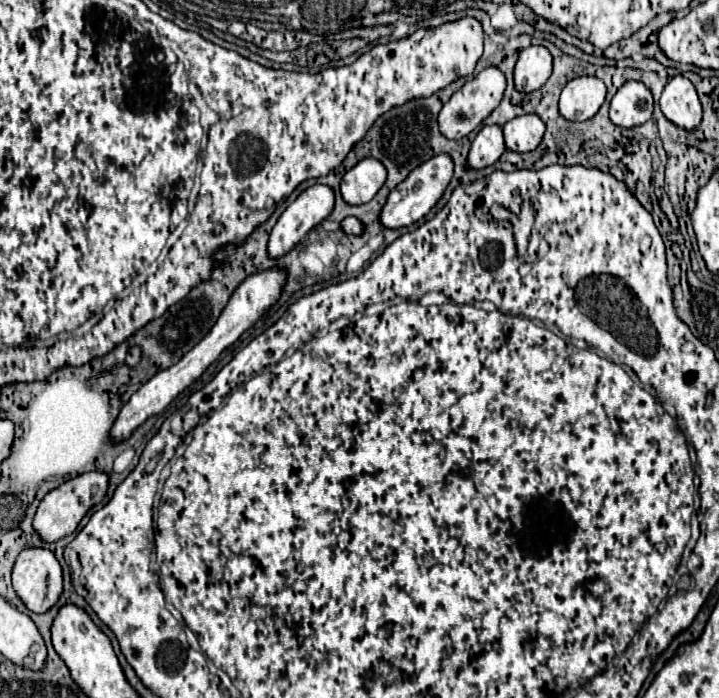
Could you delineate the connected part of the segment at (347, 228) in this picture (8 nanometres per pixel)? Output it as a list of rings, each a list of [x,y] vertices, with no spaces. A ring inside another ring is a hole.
[[[354,216],[344,218],[344,220],[340,222],[340,228],[342,228],[346,234],[362,234],[362,230],[364,230],[362,222],[360,222],[358,218],[354,218]]]

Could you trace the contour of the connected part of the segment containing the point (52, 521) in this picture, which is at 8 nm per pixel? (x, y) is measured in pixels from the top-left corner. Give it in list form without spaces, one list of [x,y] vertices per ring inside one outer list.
[[[90,472],[90,474],[82,474],[78,478],[72,478],[72,480],[64,482],[62,486],[54,488],[52,492],[48,492],[42,498],[42,502],[36,510],[34,522],[32,522],[40,540],[50,544],[50,542],[58,542],[58,540],[66,538],[68,534],[72,534],[76,530],[76,526],[80,524],[80,520],[84,518],[84,514],[104,498],[106,488],[108,488],[108,476],[102,472]]]

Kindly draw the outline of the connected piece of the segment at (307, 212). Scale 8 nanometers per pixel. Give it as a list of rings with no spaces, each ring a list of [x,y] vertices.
[[[314,184],[306,188],[280,216],[270,232],[268,250],[272,258],[280,258],[292,250],[304,234],[330,216],[334,208],[334,190],[326,184]]]

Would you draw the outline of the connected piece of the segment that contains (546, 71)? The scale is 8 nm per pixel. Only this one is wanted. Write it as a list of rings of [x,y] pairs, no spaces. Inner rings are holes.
[[[530,46],[520,52],[520,58],[514,68],[516,90],[534,92],[538,90],[552,74],[552,54],[544,46]]]

